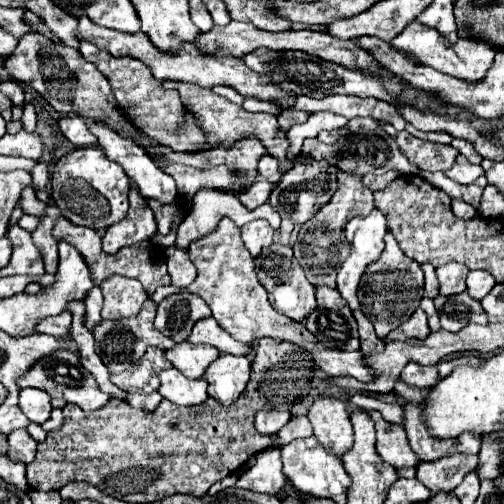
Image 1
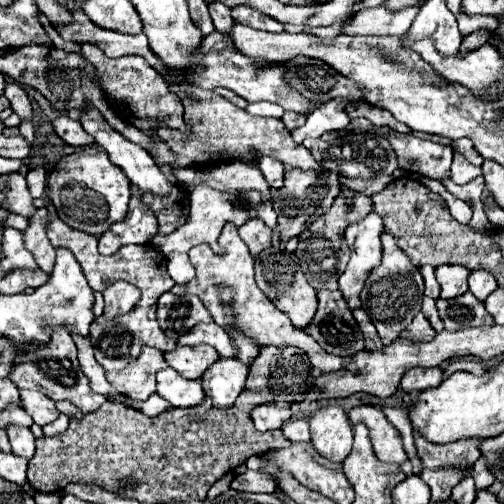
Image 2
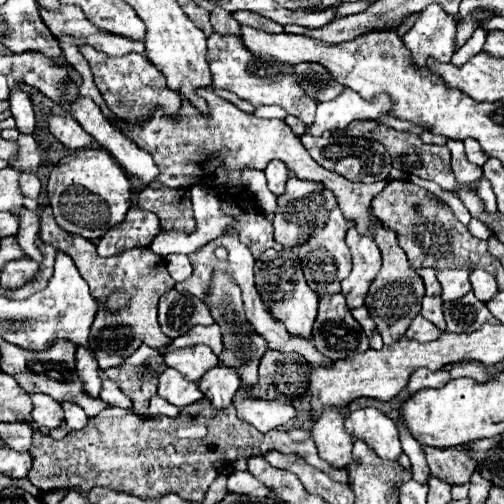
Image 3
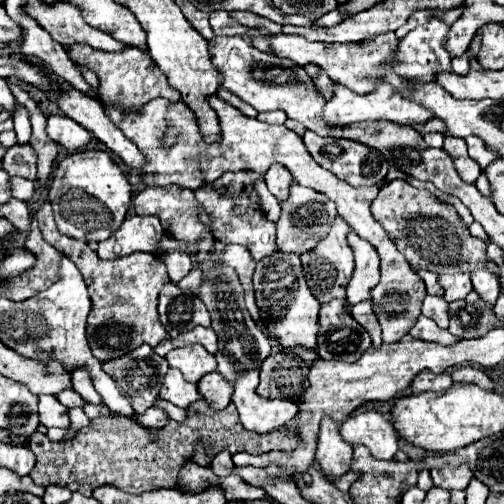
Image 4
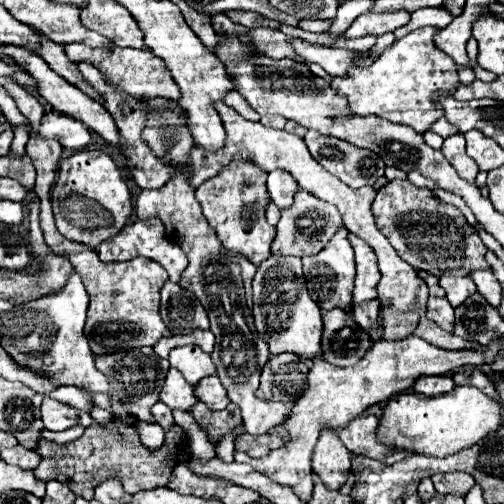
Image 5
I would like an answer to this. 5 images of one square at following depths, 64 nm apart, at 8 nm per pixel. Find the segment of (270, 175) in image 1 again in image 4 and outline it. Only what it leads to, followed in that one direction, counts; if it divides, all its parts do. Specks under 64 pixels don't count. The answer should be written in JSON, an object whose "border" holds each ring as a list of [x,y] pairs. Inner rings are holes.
{"border":[[[280,164],[272,166],[268,172],[266,172],[266,186],[268,190],[276,196],[278,202],[284,202],[290,194],[290,186],[294,184],[292,180],[292,174],[284,168],[280,168]]]}

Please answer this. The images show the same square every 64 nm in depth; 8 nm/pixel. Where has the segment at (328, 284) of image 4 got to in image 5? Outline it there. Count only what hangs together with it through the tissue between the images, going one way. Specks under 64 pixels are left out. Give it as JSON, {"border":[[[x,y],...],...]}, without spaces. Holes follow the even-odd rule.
{"border":[[[340,228],[336,232],[336,236],[328,242],[328,248],[324,248],[324,252],[310,256],[310,258],[302,258],[304,264],[304,278],[308,284],[308,292],[310,298],[320,306],[320,310],[332,310],[332,308],[342,308],[348,310],[352,308],[352,288],[354,288],[354,252],[350,242],[346,240],[346,228]]]}

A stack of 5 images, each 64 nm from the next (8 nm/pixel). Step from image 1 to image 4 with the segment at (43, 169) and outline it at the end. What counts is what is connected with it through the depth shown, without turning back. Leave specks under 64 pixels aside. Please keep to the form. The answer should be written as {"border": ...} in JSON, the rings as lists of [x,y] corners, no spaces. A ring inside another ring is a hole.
{"border":[[[14,176],[14,178],[10,180],[10,192],[12,192],[14,198],[28,202],[28,200],[32,198],[32,194],[36,192],[36,182],[30,182],[30,180],[26,180],[26,178]]]}

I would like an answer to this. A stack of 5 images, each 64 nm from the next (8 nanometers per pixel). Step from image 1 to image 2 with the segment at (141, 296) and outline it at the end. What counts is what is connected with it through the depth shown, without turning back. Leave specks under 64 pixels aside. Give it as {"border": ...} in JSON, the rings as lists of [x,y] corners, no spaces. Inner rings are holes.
{"border":[[[116,282],[104,290],[104,316],[122,316],[130,312],[140,298],[140,290],[126,282]]]}

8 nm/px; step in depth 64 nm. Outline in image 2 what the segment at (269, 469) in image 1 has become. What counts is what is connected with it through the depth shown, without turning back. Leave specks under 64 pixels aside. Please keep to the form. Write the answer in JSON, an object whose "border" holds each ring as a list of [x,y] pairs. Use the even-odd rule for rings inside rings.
{"border":[[[246,470],[238,476],[234,476],[230,488],[240,492],[256,492],[256,494],[274,494],[276,492],[276,480],[270,476],[264,476],[262,472]]]}

